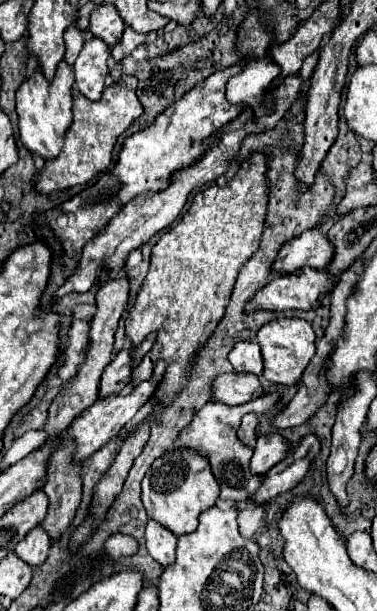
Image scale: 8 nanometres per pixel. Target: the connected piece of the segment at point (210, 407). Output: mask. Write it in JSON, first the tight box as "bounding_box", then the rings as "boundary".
{"bounding_box":[175,393,281,501],"boundary":[[[269,393],[269,395],[263,395],[255,401],[249,401],[245,405],[237,405],[237,407],[229,407],[225,403],[219,403],[219,401],[217,403],[207,403],[203,409],[197,411],[193,421],[179,433],[179,437],[175,441],[175,447],[189,447],[189,449],[201,451],[203,455],[209,455],[213,473],[217,475],[217,481],[221,485],[221,497],[219,499],[223,499],[223,501],[227,501],[227,499],[249,501],[257,493],[257,489],[261,487],[263,477],[255,475],[249,469],[253,449],[249,449],[247,445],[243,445],[239,441],[237,429],[241,425],[243,415],[247,415],[247,413],[257,413],[257,415],[267,413],[267,411],[275,409],[279,405],[279,401],[281,401],[279,393]]]}

